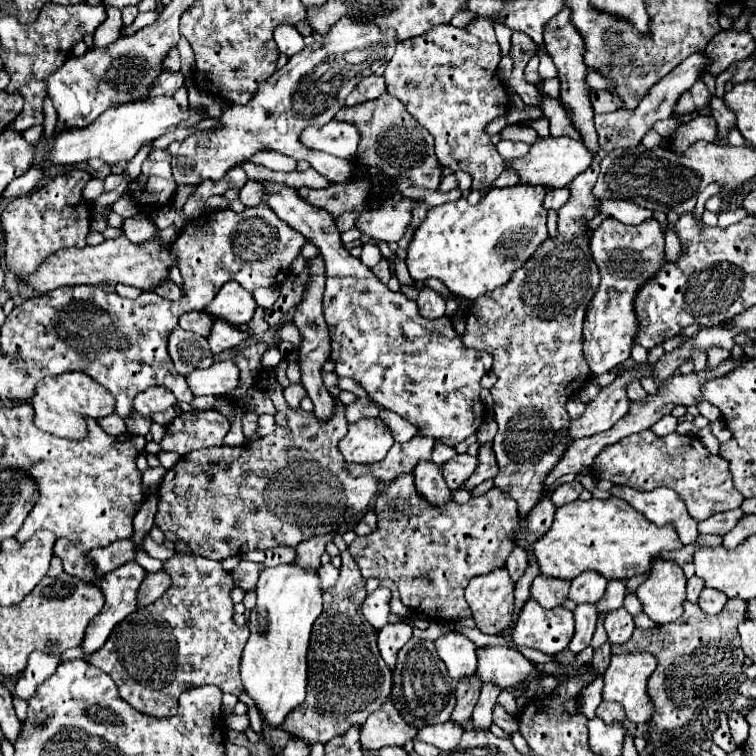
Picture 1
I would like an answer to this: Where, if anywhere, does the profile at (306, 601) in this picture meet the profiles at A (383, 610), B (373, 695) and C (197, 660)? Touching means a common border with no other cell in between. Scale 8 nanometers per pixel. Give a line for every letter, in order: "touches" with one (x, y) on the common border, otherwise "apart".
A: apart
B: touches (308, 661)
C: touches (240, 658)

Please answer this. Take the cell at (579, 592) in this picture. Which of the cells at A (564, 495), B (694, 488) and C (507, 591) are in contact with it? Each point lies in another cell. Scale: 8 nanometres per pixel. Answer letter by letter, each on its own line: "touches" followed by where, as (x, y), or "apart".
A: apart
B: apart
C: apart

